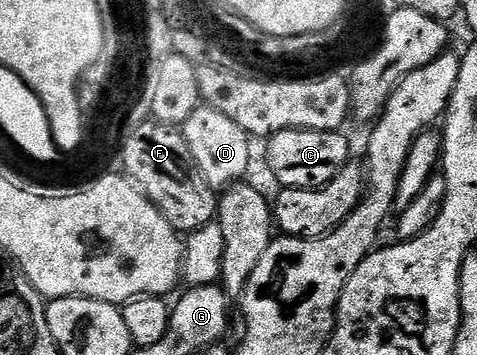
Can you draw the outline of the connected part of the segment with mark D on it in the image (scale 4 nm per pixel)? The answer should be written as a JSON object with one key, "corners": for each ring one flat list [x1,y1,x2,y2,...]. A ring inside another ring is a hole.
{"corners":[[202,103,196,111,192,111,188,119,180,126,182,138,188,143,188,151,192,151,192,159,198,164,202,178,216,191,225,191,232,185,239,184,242,177,250,169,250,144,252,138,228,115,216,111,212,106]]}

